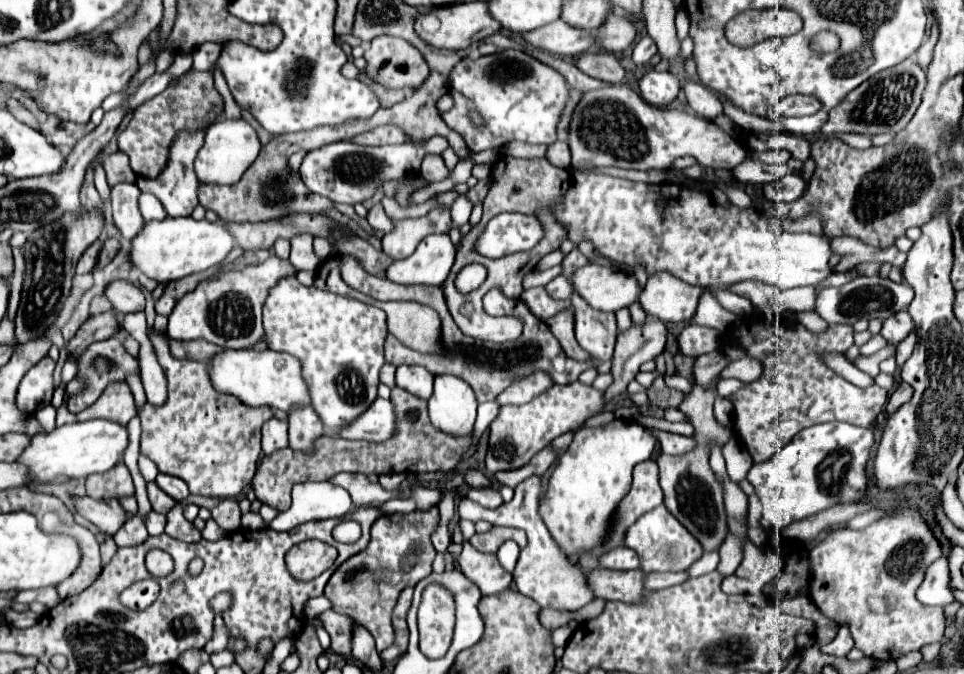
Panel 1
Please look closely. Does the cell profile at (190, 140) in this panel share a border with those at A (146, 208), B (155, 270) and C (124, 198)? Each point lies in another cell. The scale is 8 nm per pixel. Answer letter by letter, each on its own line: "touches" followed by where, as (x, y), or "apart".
A: touches (158, 200)
B: touches (179, 216)
C: touches (137, 187)

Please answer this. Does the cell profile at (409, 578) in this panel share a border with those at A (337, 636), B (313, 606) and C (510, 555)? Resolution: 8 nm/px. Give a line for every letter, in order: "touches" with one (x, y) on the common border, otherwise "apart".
A: touches (344, 615)
B: touches (328, 600)
C: apart

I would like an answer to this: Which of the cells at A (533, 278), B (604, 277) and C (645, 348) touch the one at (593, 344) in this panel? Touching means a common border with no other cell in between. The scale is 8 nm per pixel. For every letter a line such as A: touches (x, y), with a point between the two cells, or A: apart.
A: apart
B: touches (590, 305)
C: touches (614, 345)

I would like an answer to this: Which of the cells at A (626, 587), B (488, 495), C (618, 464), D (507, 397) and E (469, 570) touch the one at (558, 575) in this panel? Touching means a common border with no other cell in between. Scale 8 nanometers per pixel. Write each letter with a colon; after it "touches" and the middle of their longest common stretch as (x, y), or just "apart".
A: touches (588, 585)
B: touches (481, 505)
C: touches (548, 529)
D: apart
E: touches (512, 578)

